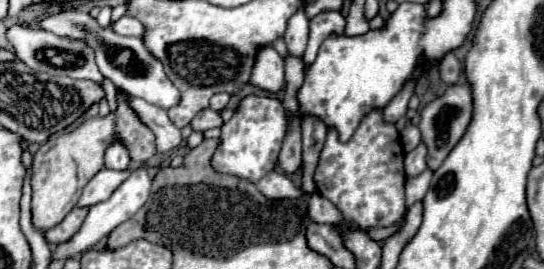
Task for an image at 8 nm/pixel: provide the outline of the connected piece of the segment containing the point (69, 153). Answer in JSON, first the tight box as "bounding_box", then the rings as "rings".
{"bounding_box":[32,111,112,231],"rings":[[[112,111],[86,119],[74,131],[60,135],[52,143],[42,145],[34,155],[32,173],[32,223],[38,231],[56,227],[78,203],[84,185],[102,169],[104,151],[112,141]]]}

